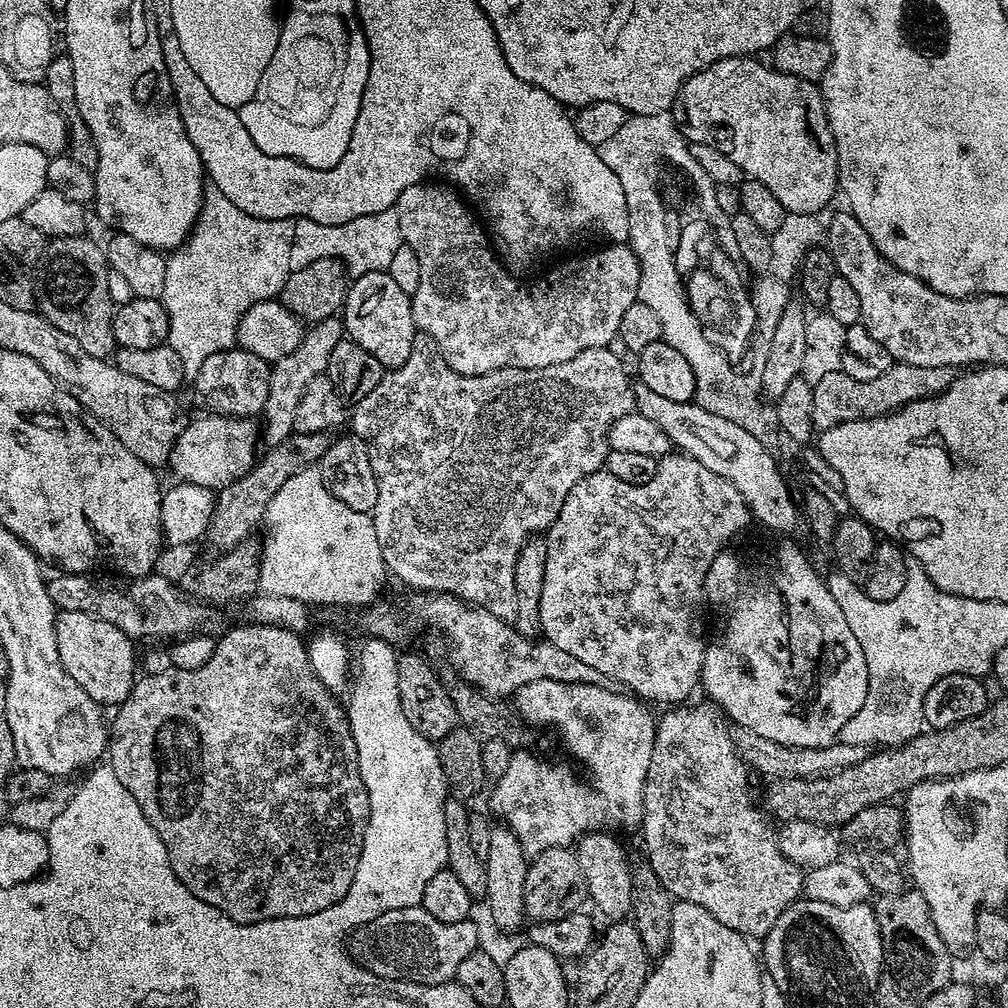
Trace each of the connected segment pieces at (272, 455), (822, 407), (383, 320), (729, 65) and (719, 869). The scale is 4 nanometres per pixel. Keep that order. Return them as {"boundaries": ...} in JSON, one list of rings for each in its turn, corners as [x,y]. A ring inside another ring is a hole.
{"boundaries":[[[[294,432],[280,445],[269,447],[266,454],[253,465],[251,471],[234,483],[219,489],[216,498],[215,512],[211,516],[210,526],[205,532],[205,539],[216,548],[225,552],[235,545],[249,539],[252,530],[261,525],[270,500],[282,488],[288,478],[292,478],[300,469],[311,467],[317,463],[331,444],[327,433],[300,434]]],[[[894,362],[886,374],[878,374],[878,378],[859,380],[850,378],[844,371],[826,374],[819,382],[812,385],[814,394],[814,410],[812,411],[813,429],[825,432],[842,422],[869,420],[896,412],[905,408],[910,402],[924,400],[927,396],[939,396],[945,392],[954,379],[953,369],[946,366],[910,366]]],[[[385,270],[355,277],[348,285],[348,296],[342,309],[343,331],[362,350],[374,354],[386,370],[402,366],[410,358],[418,331],[412,313],[412,297],[390,278]]],[[[727,56],[695,72],[676,95],[676,127],[689,145],[705,144],[722,150],[722,154],[729,156],[747,179],[762,182],[762,186],[782,202],[785,213],[823,213],[832,195],[837,195],[840,175],[820,89],[813,81],[794,78],[758,61],[751,56]]],[[[711,702],[692,703],[669,707],[665,711],[668,713],[656,721],[654,750],[650,754],[650,770],[646,770],[644,791],[642,833],[644,852],[648,855],[646,863],[676,900],[702,906],[722,926],[730,926],[730,930],[740,932],[745,938],[763,938],[780,915],[801,899],[806,872],[782,854],[777,829],[772,829],[773,821],[748,785],[750,769],[732,741],[724,713]]]]}

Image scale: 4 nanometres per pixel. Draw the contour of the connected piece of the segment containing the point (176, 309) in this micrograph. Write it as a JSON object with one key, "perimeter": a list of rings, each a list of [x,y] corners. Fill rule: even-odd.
{"perimeter":[[[205,183],[204,201],[188,239],[169,255],[165,262],[165,292],[162,297],[168,315],[166,341],[182,358],[185,377],[194,378],[202,370],[202,362],[213,354],[237,347],[236,331],[242,314],[263,300],[275,300],[280,295],[286,278],[293,272],[290,266],[290,246],[294,242],[294,223],[273,222],[254,218],[246,210],[238,210],[222,190]]]}

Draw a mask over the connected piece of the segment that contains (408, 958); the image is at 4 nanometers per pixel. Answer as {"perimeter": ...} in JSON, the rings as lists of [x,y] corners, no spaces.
{"perimeter":[[[422,906],[415,907],[385,907],[381,916],[376,916],[355,929],[356,952],[354,948],[354,959],[356,963],[362,965],[366,970],[370,970],[375,976],[381,976],[387,980],[405,980],[415,984],[431,984],[433,986],[455,981],[458,966],[462,966],[462,961],[465,958],[470,958],[470,954],[481,947],[479,926],[472,918],[453,924],[443,924]]]}

